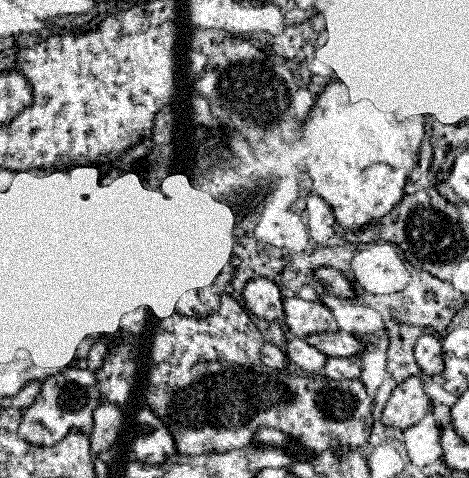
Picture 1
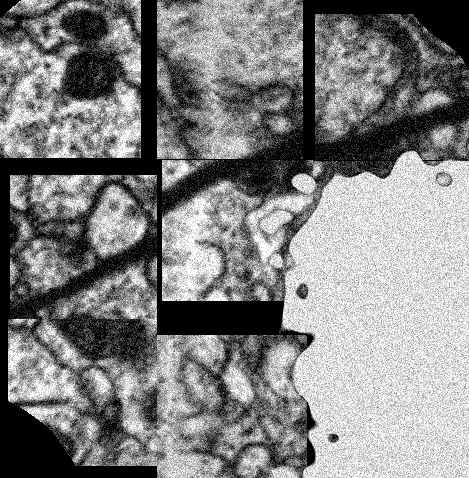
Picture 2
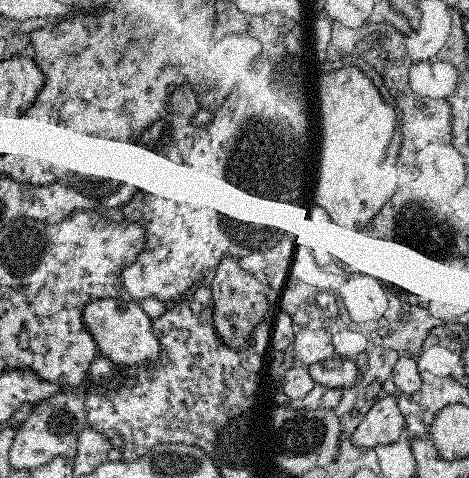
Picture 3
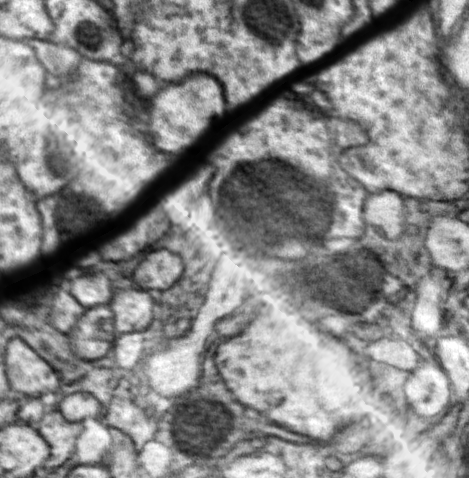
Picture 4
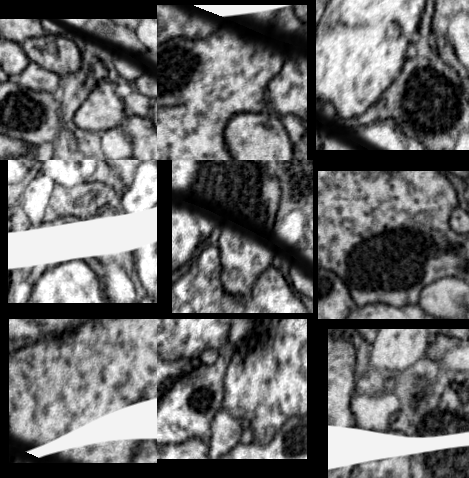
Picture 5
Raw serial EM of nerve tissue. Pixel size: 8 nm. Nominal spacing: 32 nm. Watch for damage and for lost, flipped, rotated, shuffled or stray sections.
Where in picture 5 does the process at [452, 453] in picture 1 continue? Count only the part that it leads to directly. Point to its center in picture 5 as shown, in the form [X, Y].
[148, 148]

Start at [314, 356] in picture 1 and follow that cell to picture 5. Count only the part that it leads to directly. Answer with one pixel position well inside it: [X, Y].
[10, 57]

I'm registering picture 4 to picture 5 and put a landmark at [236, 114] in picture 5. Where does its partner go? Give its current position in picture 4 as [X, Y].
[221, 84]

